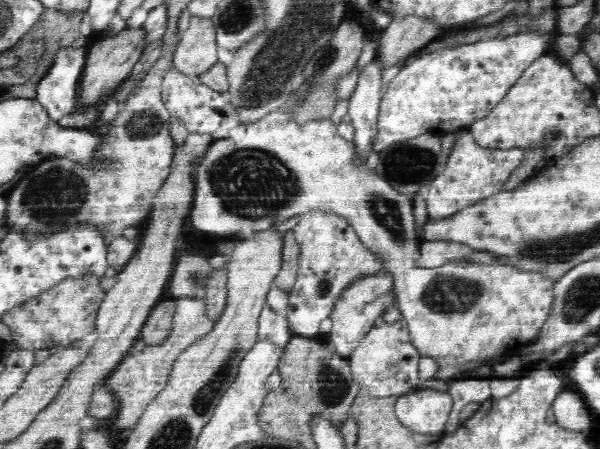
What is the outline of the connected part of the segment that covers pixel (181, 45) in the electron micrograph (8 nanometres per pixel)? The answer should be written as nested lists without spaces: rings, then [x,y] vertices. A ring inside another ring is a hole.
[[[192,16],[189,20],[189,27],[181,33],[180,39],[173,51],[173,67],[180,73],[188,76],[198,76],[206,73],[215,63],[217,58],[217,41],[215,40],[215,27],[210,16]]]

